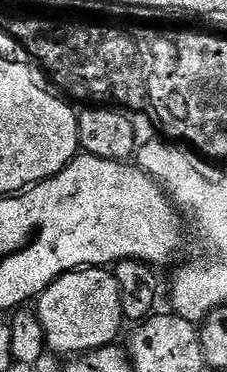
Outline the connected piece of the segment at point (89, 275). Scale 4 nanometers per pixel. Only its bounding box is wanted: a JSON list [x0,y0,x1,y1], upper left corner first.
[36,268,124,356]

